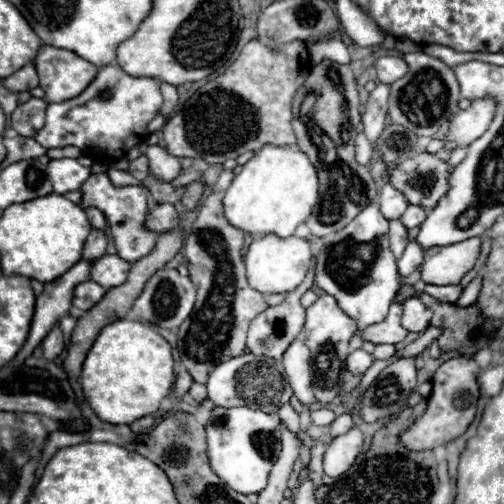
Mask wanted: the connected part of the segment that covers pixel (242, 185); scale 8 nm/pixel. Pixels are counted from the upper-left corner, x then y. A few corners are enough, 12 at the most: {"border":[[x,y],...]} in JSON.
{"border":[[264,144],[224,196],[232,226],[286,238],[318,176],[296,146]]}

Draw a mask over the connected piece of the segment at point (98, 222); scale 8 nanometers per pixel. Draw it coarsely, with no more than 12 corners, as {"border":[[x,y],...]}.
{"border":[[86,208],[94,228],[106,228],[106,218],[98,208]]}

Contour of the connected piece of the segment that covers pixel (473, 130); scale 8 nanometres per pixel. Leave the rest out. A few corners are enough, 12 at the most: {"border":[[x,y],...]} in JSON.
{"border":[[490,96],[452,120],[448,148],[472,144],[496,114]]}

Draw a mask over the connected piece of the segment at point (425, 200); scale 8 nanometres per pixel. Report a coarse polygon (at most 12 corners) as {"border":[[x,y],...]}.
{"border":[[414,152],[388,170],[408,204],[432,210],[450,188],[450,164]]}

